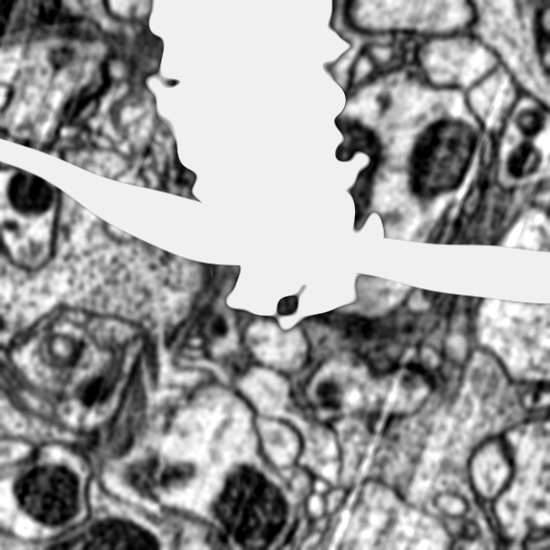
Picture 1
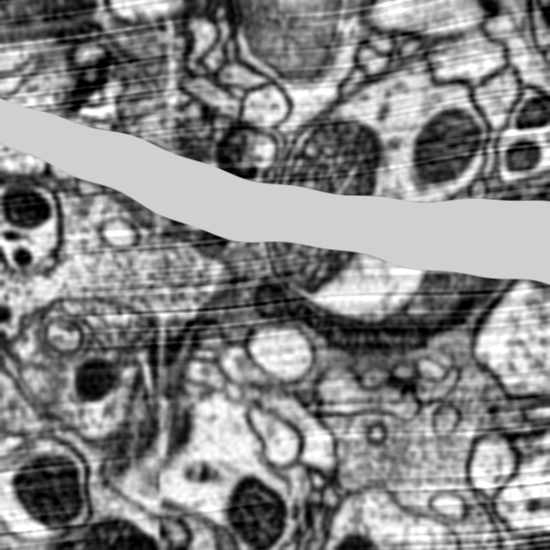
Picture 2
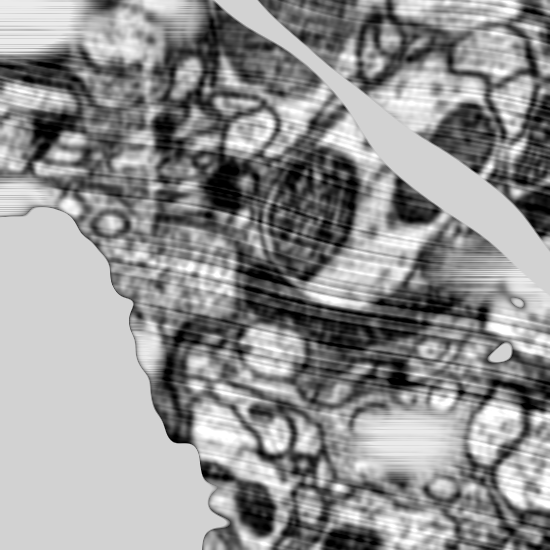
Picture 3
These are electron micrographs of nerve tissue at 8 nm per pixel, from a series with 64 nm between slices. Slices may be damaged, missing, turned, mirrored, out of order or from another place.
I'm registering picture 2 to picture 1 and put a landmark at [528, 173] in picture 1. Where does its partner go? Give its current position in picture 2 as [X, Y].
[530, 168]

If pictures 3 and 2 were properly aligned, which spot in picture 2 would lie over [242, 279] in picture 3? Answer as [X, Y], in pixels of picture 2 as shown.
[251, 290]

